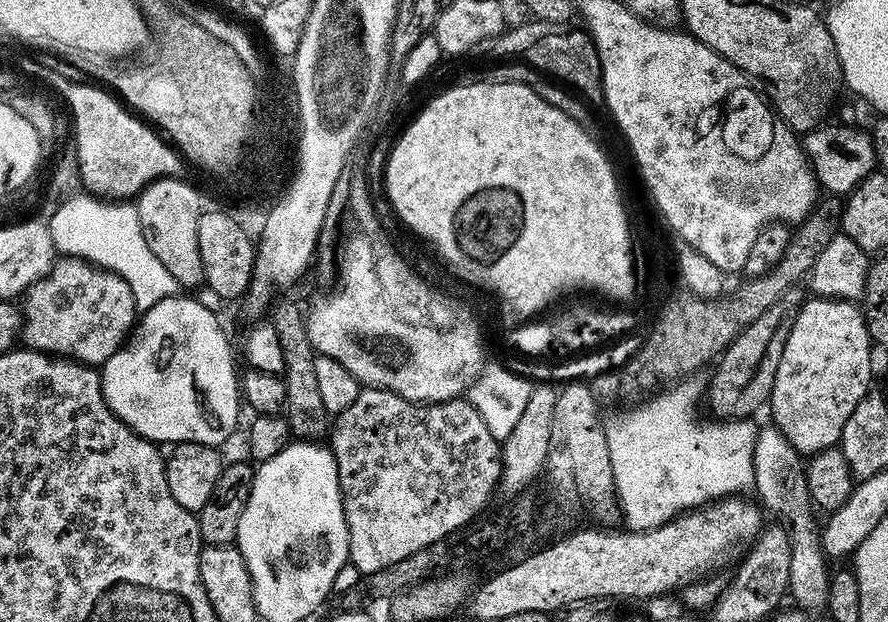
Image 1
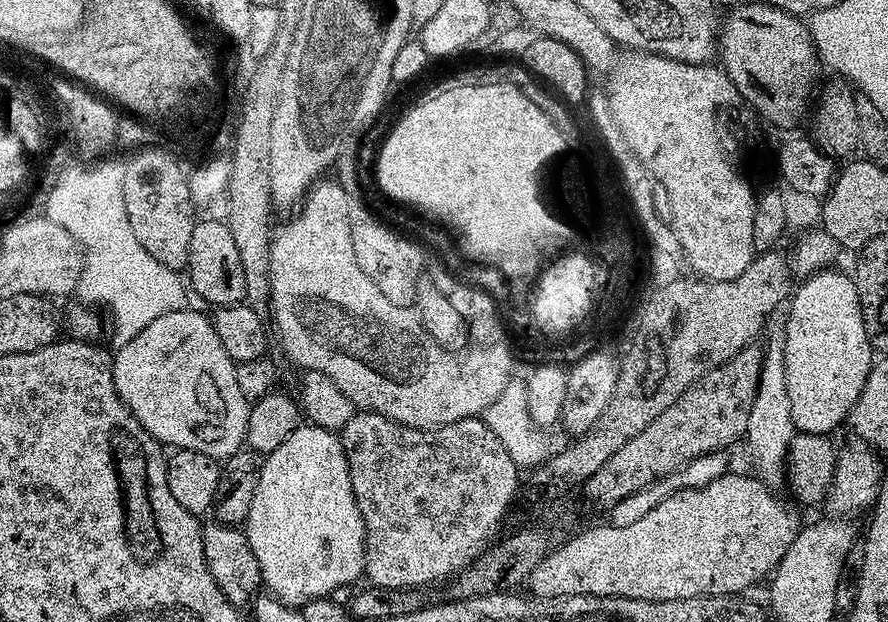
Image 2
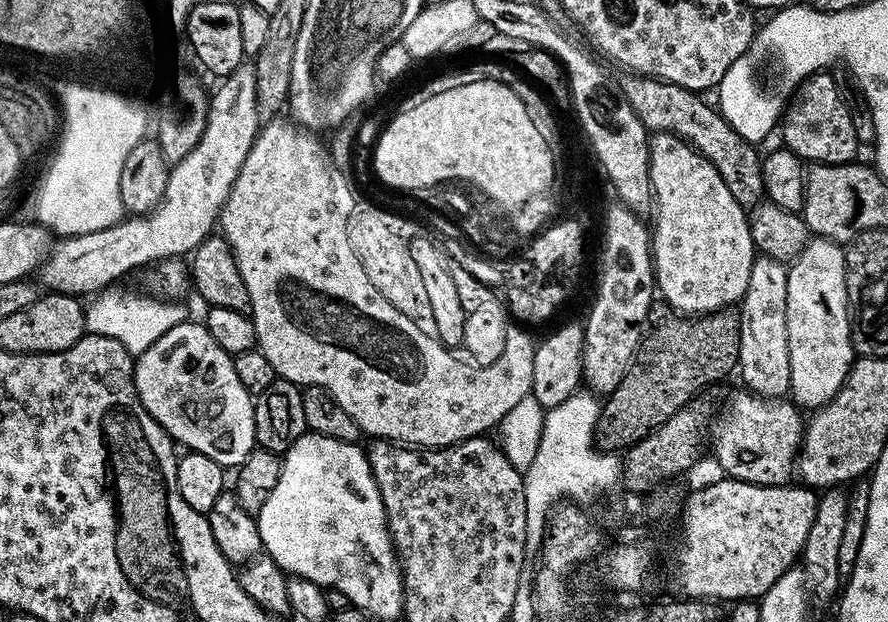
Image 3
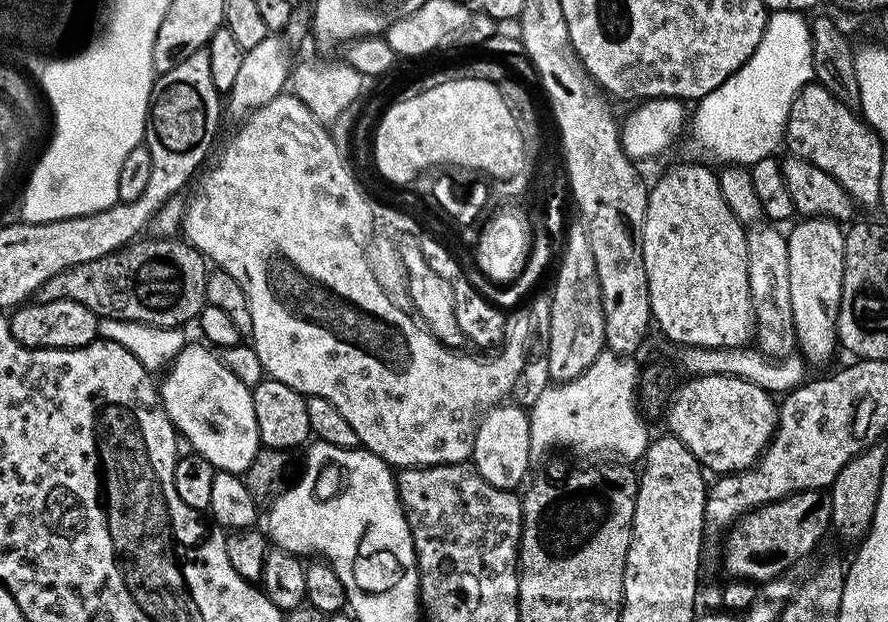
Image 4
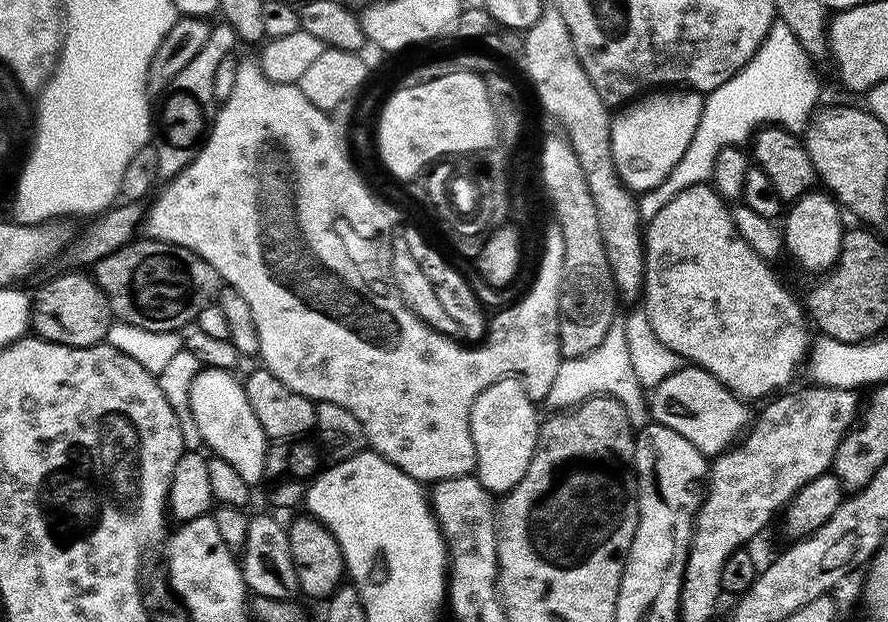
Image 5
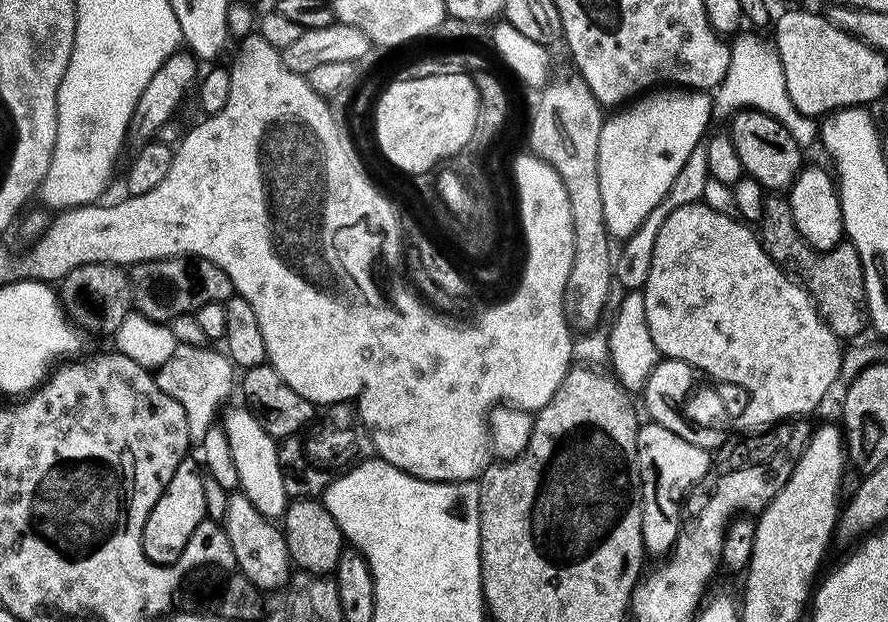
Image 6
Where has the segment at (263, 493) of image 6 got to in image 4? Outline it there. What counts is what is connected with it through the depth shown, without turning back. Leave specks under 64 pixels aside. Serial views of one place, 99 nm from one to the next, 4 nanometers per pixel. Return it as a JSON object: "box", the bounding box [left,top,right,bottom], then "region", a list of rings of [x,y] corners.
{"box":[158,343,262,474],"region":[[[185,343],[163,373],[164,381],[161,379],[158,384],[160,400],[177,433],[193,443],[195,455],[205,456],[221,472],[243,474],[262,447],[254,418],[252,389],[242,386],[226,370],[211,347],[200,344]]]}

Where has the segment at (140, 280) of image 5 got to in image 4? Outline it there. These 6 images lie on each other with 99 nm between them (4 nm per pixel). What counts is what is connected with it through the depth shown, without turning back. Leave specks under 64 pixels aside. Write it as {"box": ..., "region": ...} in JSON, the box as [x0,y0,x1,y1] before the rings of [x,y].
{"box":[36,238,209,328],"region":[[[184,238],[137,239],[127,248],[58,270],[36,291],[39,302],[69,300],[91,310],[97,318],[133,320],[152,328],[179,328],[199,317],[206,303],[209,261]]]}

